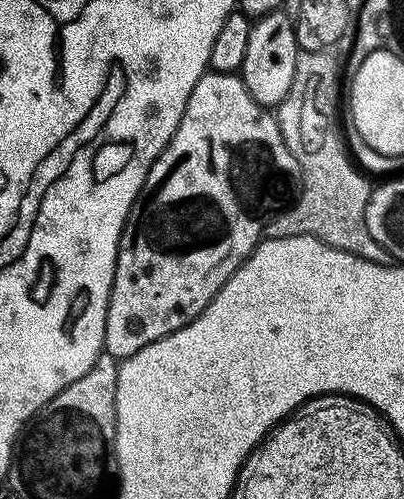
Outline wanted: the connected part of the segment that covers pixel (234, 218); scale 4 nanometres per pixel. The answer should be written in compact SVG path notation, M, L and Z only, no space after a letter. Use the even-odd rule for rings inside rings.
M207 71L202 75L197 86L191 91L191 99L187 99L187 107L179 119L179 127L175 131L175 135L149 169L137 202L129 212L129 220L125 222L125 230L121 233L121 242L117 245L117 266L113 276L113 286L109 292L104 352L110 353L111 356L118 359L135 355L143 347L155 343L161 337L167 336L168 333L182 329L184 325L192 322L208 307L227 279L231 279L231 275L235 275L237 268L252 255L253 250L262 240L269 222L286 208L287 202L290 200L290 198L288 199L289 181L281 174L281 168L284 165L292 166L294 161L295 154L287 147L287 143L279 131L276 116L266 106L255 103L255 99L251 99L240 76L212 71Z

